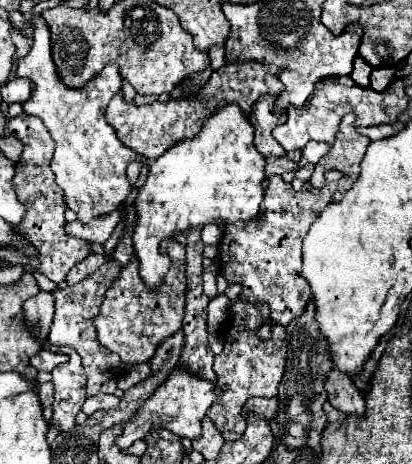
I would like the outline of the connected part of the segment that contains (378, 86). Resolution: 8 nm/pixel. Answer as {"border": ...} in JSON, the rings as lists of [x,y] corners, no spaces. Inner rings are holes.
{"border":[[[374,68],[370,74],[370,88],[382,92],[394,80],[394,68]]]}

